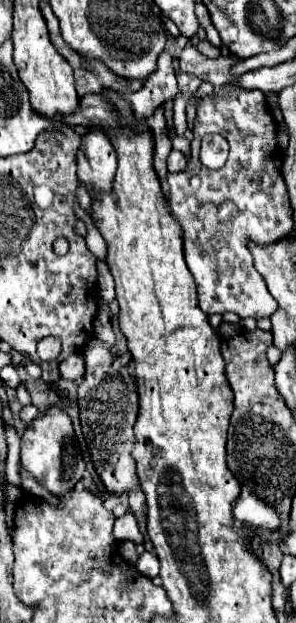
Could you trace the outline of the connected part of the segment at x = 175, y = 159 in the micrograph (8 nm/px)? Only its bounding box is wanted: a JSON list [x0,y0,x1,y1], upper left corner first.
[168,150,188,172]

